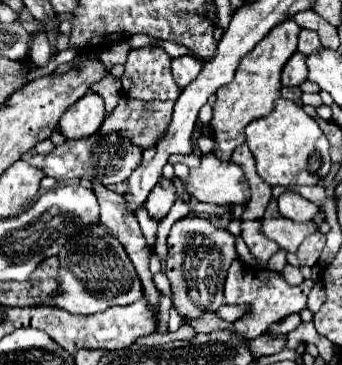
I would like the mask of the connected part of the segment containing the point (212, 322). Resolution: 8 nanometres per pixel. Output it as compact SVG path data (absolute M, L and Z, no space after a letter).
M206 312L206 314L202 314L200 318L186 320L186 324L192 326L196 334L212 334L212 332L216 332L216 330L230 330L230 332L234 334L234 324L222 320L216 312Z

